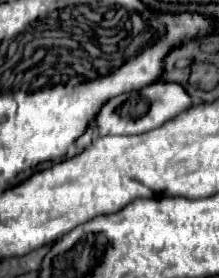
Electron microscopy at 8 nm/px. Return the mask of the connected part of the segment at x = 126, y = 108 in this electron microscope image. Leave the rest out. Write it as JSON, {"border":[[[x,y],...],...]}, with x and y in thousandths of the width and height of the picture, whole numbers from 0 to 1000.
{"border":[[[712,295],[685,302],[648,324],[612,324],[612,331],[575,331],[530,345],[521,360],[493,360],[484,381],[466,388],[466,403],[447,410],[438,453],[457,460],[457,489],[530,489],[530,482],[658,482],[685,475],[703,460],[731,460],[740,446],[758,446],[767,432],[804,424],[813,410],[868,396],[895,367],[868,353],[868,338],[849,331],[849,317],[831,302],[804,295]]]}

